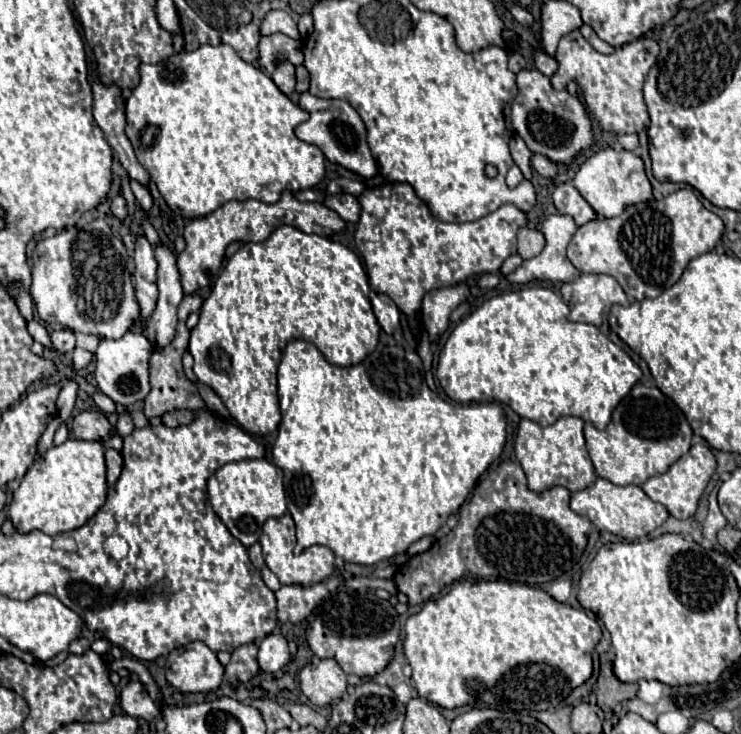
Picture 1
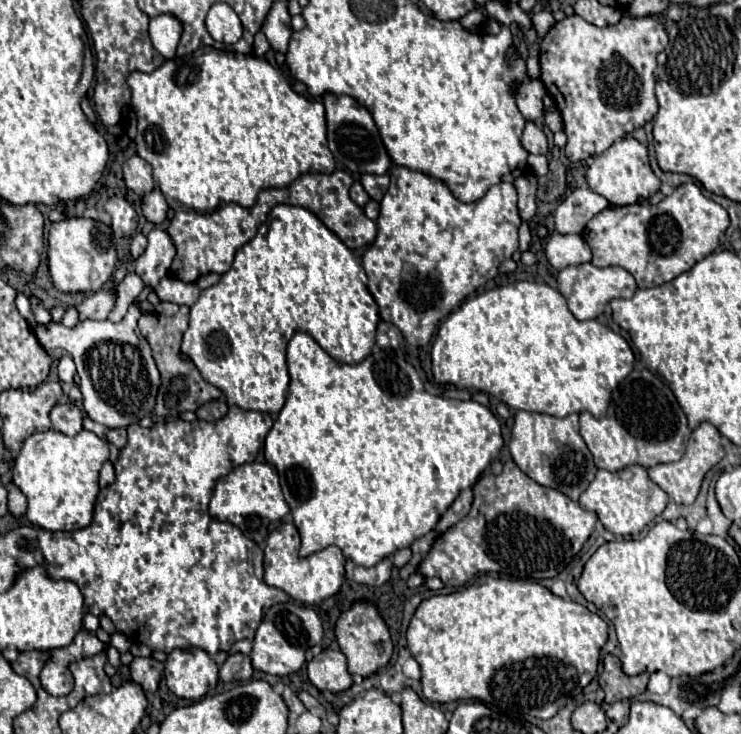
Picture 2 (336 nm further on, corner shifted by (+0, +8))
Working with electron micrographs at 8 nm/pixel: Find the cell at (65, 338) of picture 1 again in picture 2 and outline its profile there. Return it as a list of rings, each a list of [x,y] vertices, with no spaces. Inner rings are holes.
[[[108,290],[94,292],[92,296],[84,298],[76,310],[78,310],[78,320],[106,320],[108,312],[114,304],[114,296]]]

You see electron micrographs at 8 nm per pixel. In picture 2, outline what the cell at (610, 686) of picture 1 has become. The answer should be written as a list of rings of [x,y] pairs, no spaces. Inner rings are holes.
[[[614,654],[604,656],[604,672],[600,674],[600,686],[605,693],[604,702],[612,704],[619,700],[631,699],[643,693],[649,681],[647,672],[626,676],[620,668],[620,660]]]

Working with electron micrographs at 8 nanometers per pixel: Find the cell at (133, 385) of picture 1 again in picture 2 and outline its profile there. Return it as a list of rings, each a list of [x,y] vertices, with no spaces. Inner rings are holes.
[[[130,306],[118,324],[110,320],[84,320],[74,328],[66,328],[50,320],[48,324],[38,322],[34,328],[36,338],[46,350],[50,350],[50,346],[56,346],[72,354],[80,376],[84,412],[106,428],[126,428],[154,410],[160,374],[150,354],[150,346],[138,330],[138,318],[140,310],[136,306]]]

